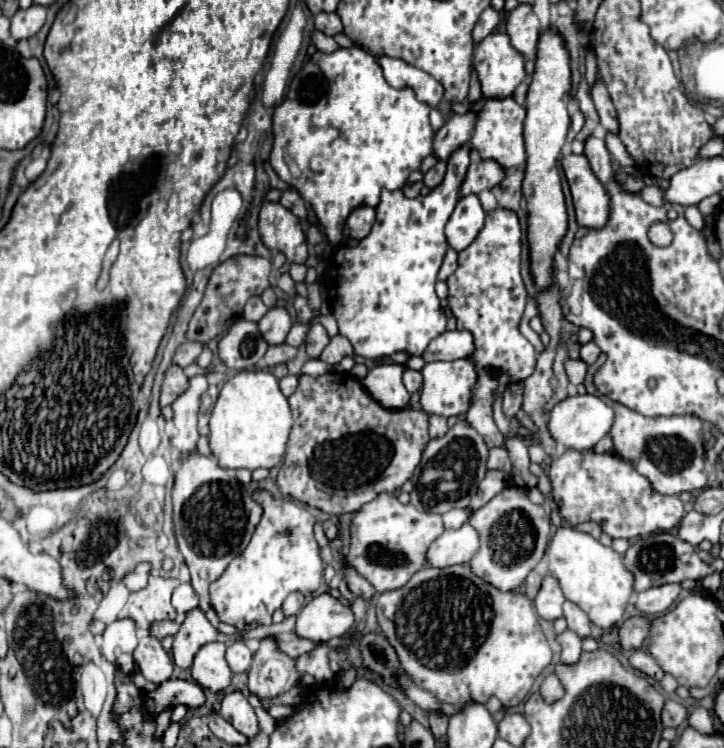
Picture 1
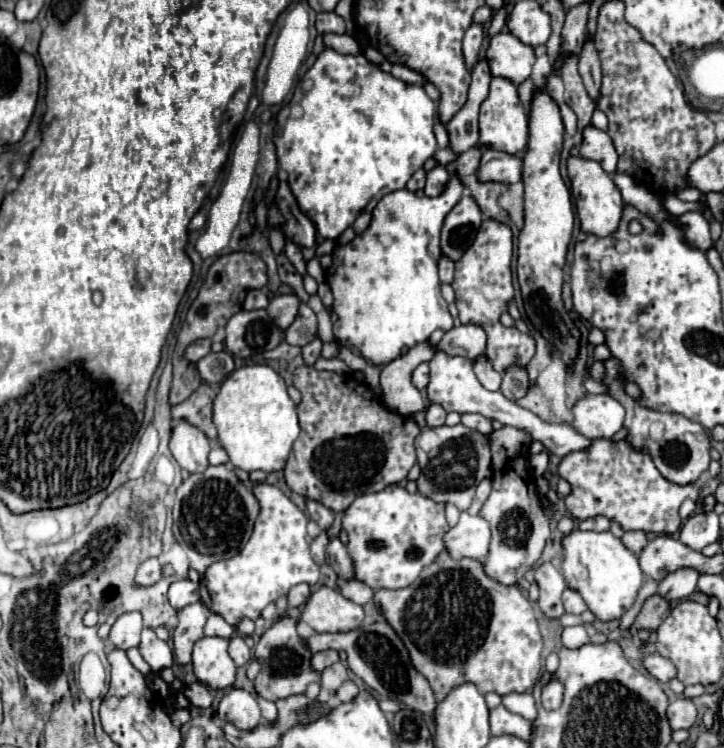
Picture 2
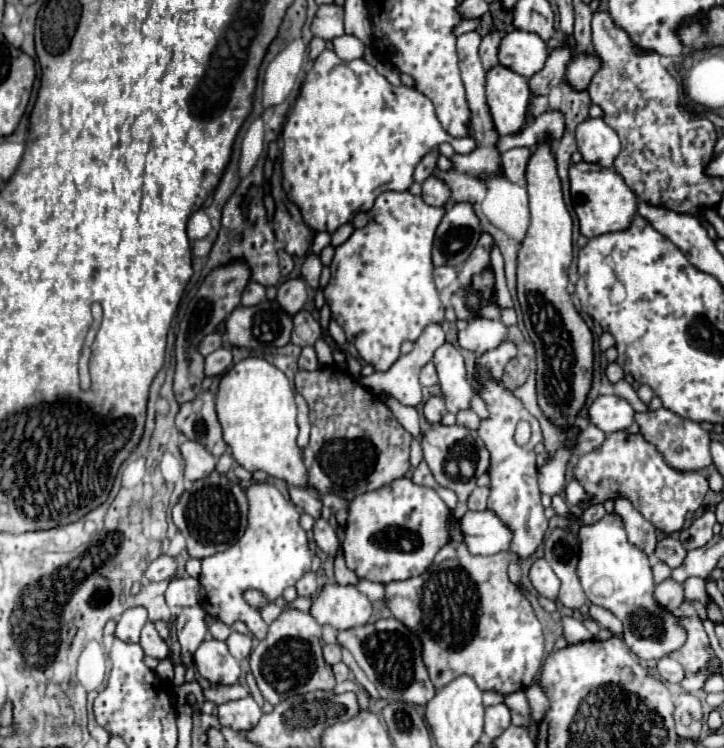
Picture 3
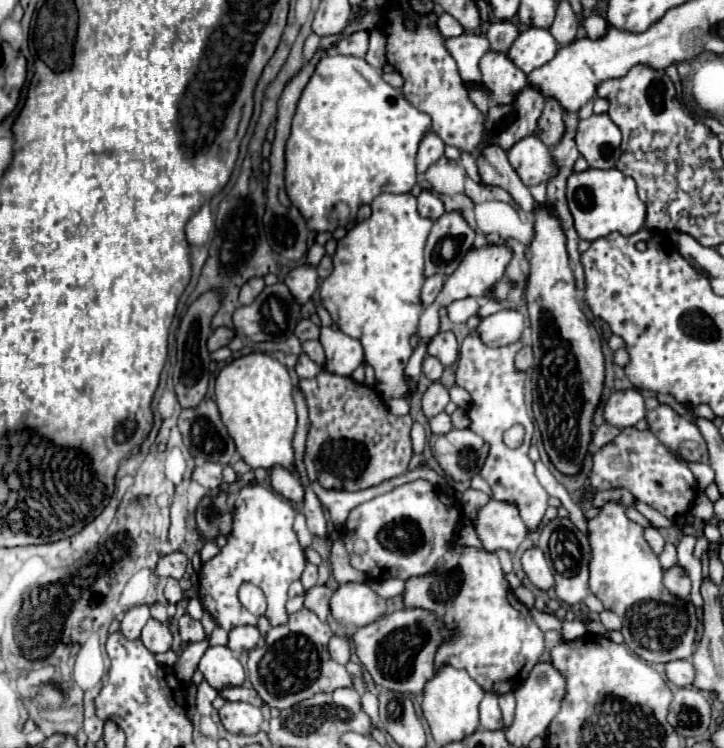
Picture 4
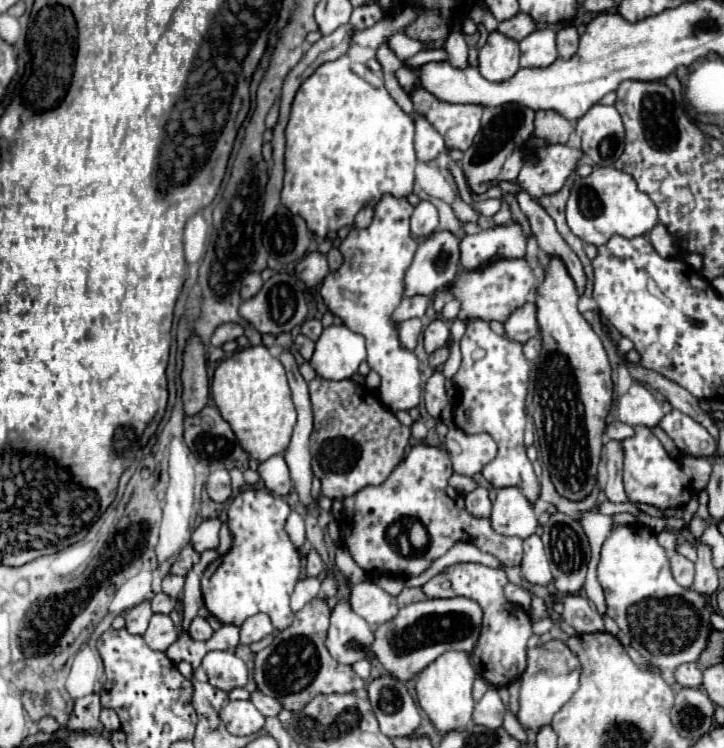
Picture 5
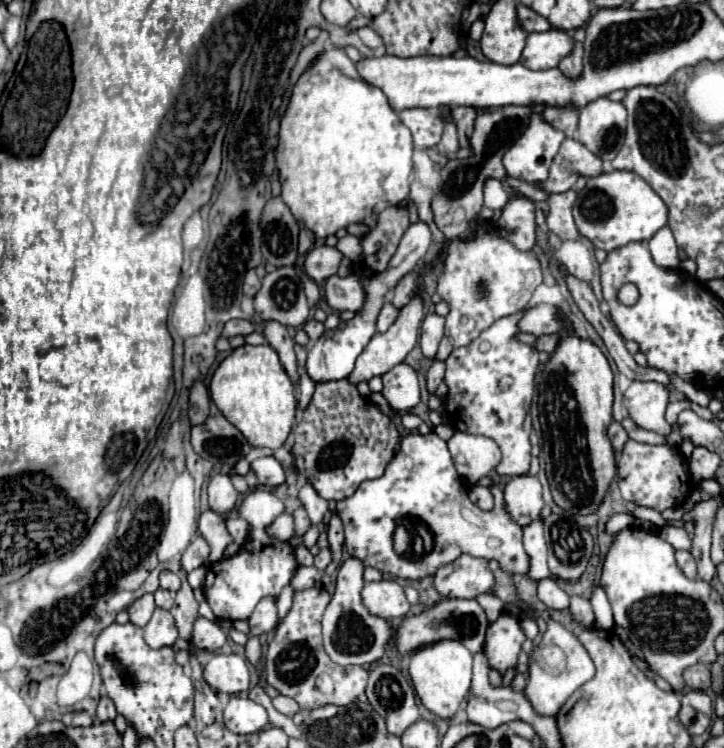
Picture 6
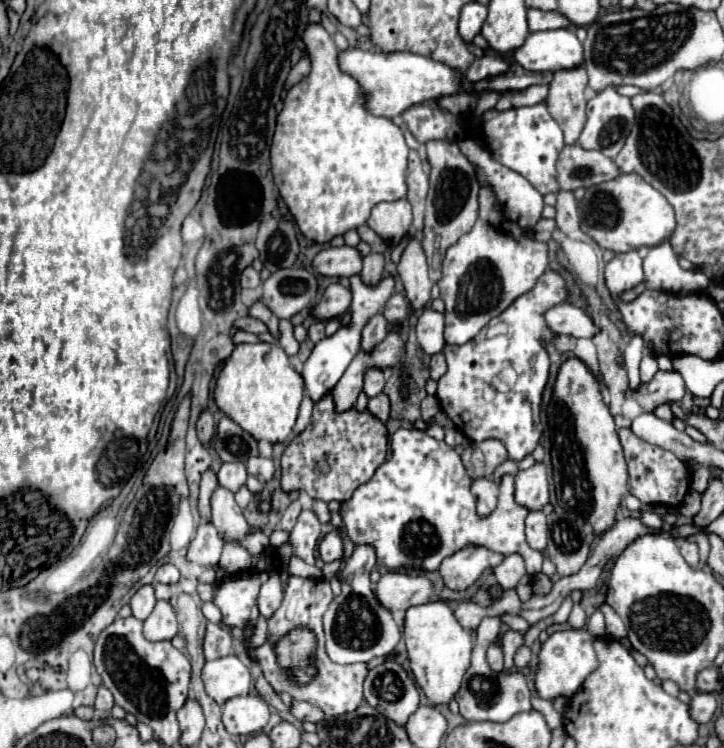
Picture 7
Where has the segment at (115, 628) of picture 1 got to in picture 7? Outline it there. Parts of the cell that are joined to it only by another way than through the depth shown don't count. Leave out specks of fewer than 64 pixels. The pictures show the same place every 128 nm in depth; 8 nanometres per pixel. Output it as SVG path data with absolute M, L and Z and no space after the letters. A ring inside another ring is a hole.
M144 584L130 600L132 614L138 620L146 620L150 616L150 612L154 610L154 604L156 604L156 596L154 596L154 586L152 584Z

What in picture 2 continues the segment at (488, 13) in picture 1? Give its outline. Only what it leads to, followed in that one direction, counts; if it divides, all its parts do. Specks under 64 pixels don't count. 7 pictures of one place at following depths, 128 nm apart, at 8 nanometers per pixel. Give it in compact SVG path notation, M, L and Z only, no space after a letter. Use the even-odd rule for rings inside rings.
M472 24L462 40L462 52L464 52L464 62L468 70L472 70L474 64L478 62L482 40L484 40L484 24Z

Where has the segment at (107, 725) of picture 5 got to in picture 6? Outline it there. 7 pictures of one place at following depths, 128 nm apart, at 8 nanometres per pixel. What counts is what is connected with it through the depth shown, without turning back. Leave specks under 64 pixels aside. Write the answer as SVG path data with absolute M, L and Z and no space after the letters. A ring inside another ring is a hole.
M102 696L102 698L100 698L98 710L96 710L96 718L98 718L100 722L106 722L106 720L114 720L114 718L116 718L114 702L112 702L108 696Z

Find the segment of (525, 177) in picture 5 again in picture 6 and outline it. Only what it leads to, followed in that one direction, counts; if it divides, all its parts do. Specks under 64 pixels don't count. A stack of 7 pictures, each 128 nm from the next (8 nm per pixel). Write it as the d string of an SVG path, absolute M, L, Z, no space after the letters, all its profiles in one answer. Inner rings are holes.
M566 138L560 146L560 152L556 154L552 166L550 166L550 176L546 182L538 184L538 188L546 192L566 192L570 190L578 178L592 178L600 176L602 170L602 160L592 154L584 144Z

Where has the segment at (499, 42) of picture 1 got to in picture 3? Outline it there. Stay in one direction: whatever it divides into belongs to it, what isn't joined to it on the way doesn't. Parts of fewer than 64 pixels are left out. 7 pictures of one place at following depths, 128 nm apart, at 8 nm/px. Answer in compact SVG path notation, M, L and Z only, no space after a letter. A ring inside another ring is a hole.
M514 30L502 40L498 56L502 66L530 78L544 68L548 54L550 50L540 36L536 36L534 32Z

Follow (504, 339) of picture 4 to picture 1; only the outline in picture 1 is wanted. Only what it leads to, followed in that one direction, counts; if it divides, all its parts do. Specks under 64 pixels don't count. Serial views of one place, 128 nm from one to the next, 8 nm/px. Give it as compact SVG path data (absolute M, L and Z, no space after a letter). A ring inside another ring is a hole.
M452 330L434 338L424 350L424 360L456 360L470 358L474 352L474 340L468 330Z

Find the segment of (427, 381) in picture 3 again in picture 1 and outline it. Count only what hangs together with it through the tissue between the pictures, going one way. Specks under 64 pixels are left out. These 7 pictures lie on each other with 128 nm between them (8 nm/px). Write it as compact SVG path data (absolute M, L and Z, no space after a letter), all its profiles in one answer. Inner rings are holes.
M408 370L404 374L404 386L410 394L414 394L422 386L422 372L420 370Z

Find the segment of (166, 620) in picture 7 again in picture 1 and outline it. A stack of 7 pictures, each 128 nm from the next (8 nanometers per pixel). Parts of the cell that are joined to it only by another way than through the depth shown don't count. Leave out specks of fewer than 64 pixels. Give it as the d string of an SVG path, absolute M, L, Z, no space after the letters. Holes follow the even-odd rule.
M146 634L140 638L138 648L134 650L134 660L140 666L140 672L154 684L162 684L172 676L172 656L162 648L160 640Z

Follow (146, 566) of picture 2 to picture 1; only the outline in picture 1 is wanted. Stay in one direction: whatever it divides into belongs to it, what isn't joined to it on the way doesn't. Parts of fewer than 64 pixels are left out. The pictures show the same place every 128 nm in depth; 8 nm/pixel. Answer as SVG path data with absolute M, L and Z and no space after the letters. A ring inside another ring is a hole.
M138 564L134 572L130 572L124 578L124 584L128 586L128 590L140 590L144 588L144 584L148 584L148 574L150 574L150 564Z

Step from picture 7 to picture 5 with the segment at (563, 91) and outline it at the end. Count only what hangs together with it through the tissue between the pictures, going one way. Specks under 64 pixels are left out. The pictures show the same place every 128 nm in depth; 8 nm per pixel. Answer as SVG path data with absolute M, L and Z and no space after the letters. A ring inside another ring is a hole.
M572 24L562 26L558 30L558 54L560 54L560 58L564 58L564 60L572 58L578 52L578 40L580 40L580 36ZM540 110L536 112L536 136L548 140L548 144L566 144L570 134L574 132L574 126L564 116L558 116L552 110Z

